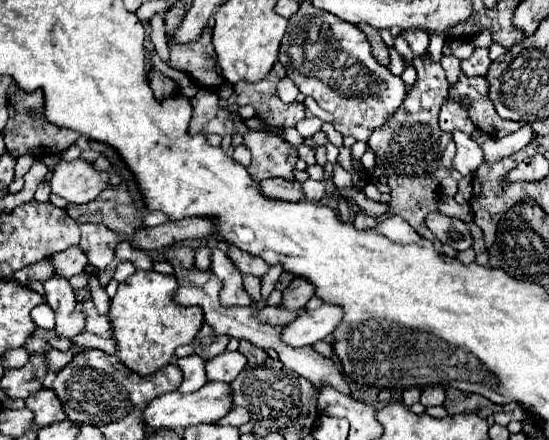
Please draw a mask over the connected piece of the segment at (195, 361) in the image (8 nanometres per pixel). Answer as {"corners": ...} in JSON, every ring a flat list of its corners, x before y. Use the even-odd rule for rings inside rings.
{"corners":[[196,354,176,358,174,364,182,370,184,382,180,384,180,392,194,392,206,384,206,372,204,372,204,360]]}

